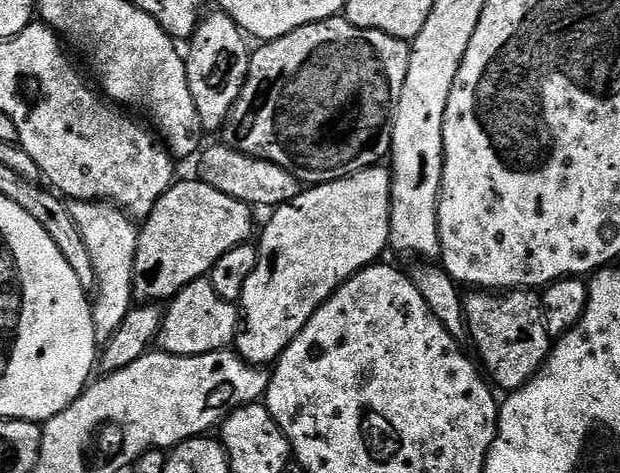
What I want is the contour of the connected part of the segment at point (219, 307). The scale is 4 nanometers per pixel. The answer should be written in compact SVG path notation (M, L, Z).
M200 279L189 283L170 298L163 315L163 327L159 331L157 345L162 352L178 357L217 353L234 346L240 328L240 310L232 302L221 299L209 279Z

